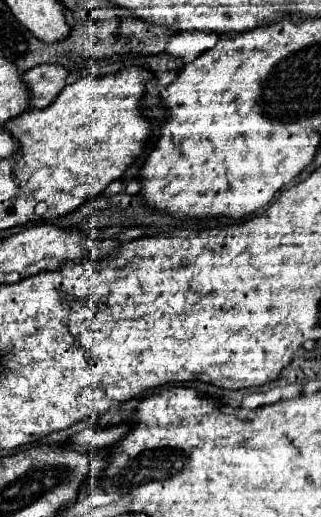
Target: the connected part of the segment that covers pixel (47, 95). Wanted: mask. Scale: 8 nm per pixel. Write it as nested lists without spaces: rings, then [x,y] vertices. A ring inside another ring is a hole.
[[[40,64],[22,74],[22,82],[30,92],[30,108],[50,106],[66,86],[68,72],[56,64]]]

